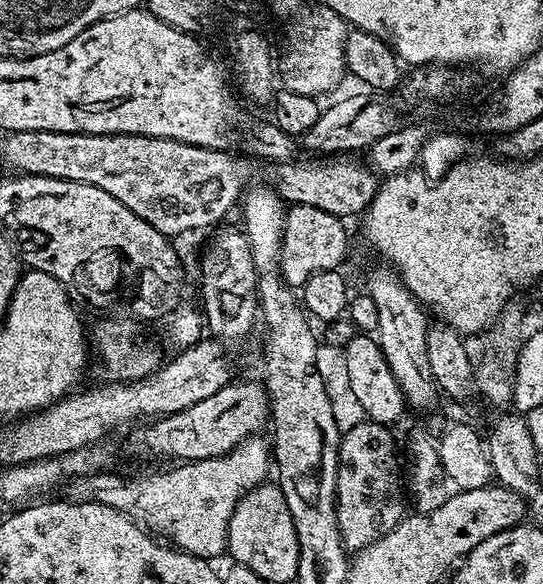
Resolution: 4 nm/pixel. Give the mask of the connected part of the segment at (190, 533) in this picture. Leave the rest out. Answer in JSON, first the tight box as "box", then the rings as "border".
{"box":[65,436,273,560],"border":[[[259,436],[246,438],[237,448],[222,454],[220,458],[184,461],[172,465],[175,467],[164,474],[149,474],[136,482],[108,472],[68,478],[65,498],[68,502],[100,502],[109,508],[117,508],[148,531],[172,538],[175,541],[172,543],[184,554],[215,560],[219,553],[222,555],[226,551],[229,520],[239,501],[254,486],[262,486],[268,481],[267,469],[272,469],[273,454],[268,443],[266,446],[261,439]]]}

